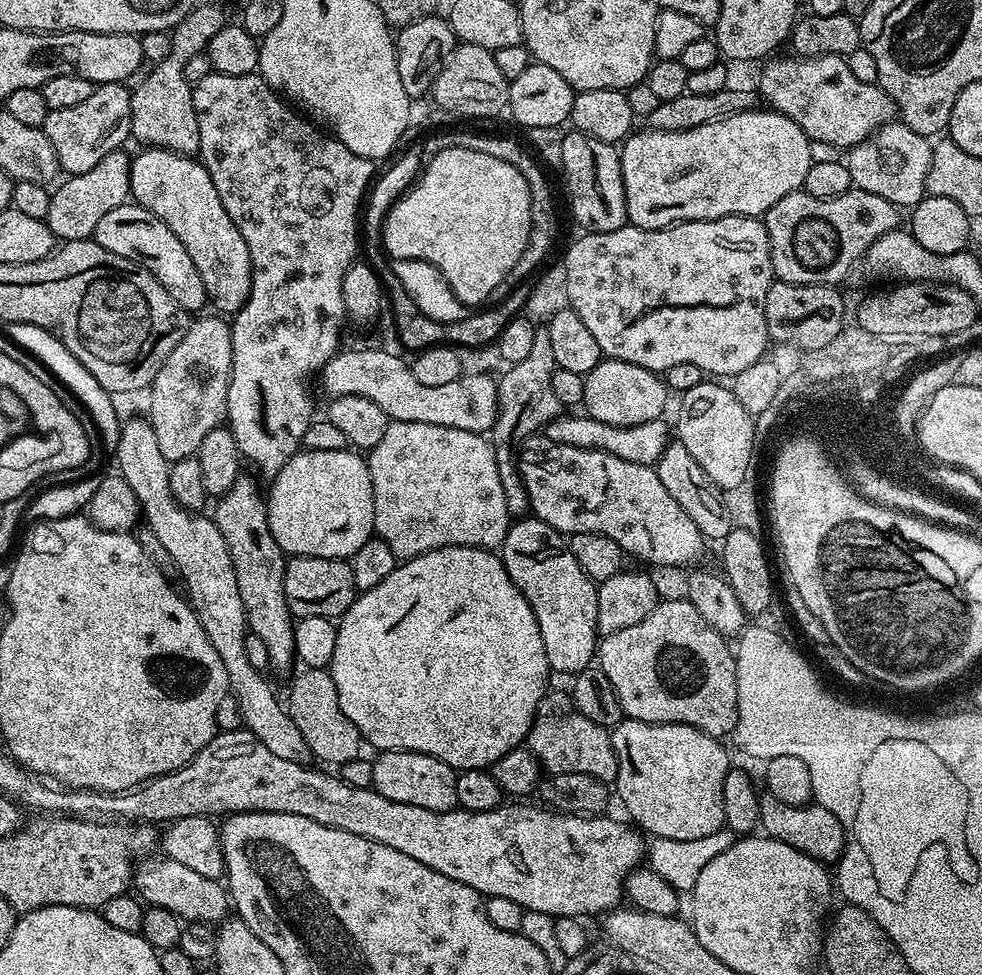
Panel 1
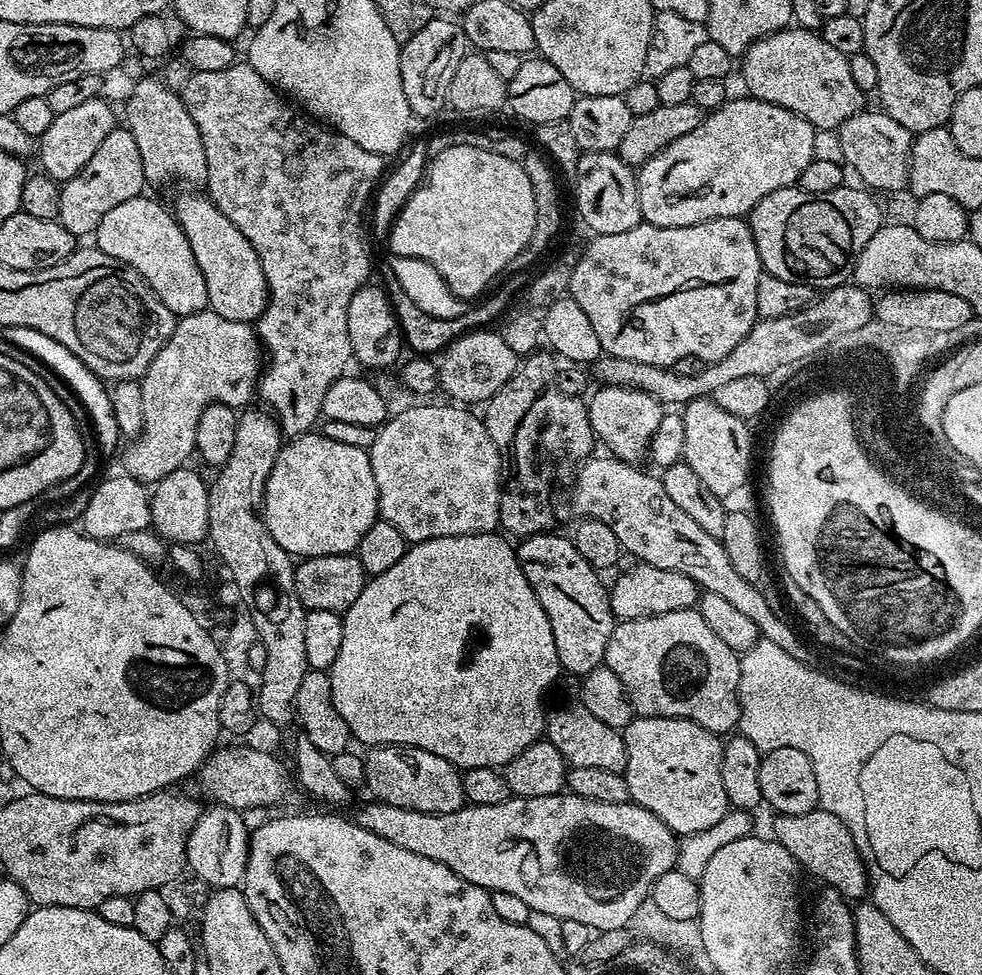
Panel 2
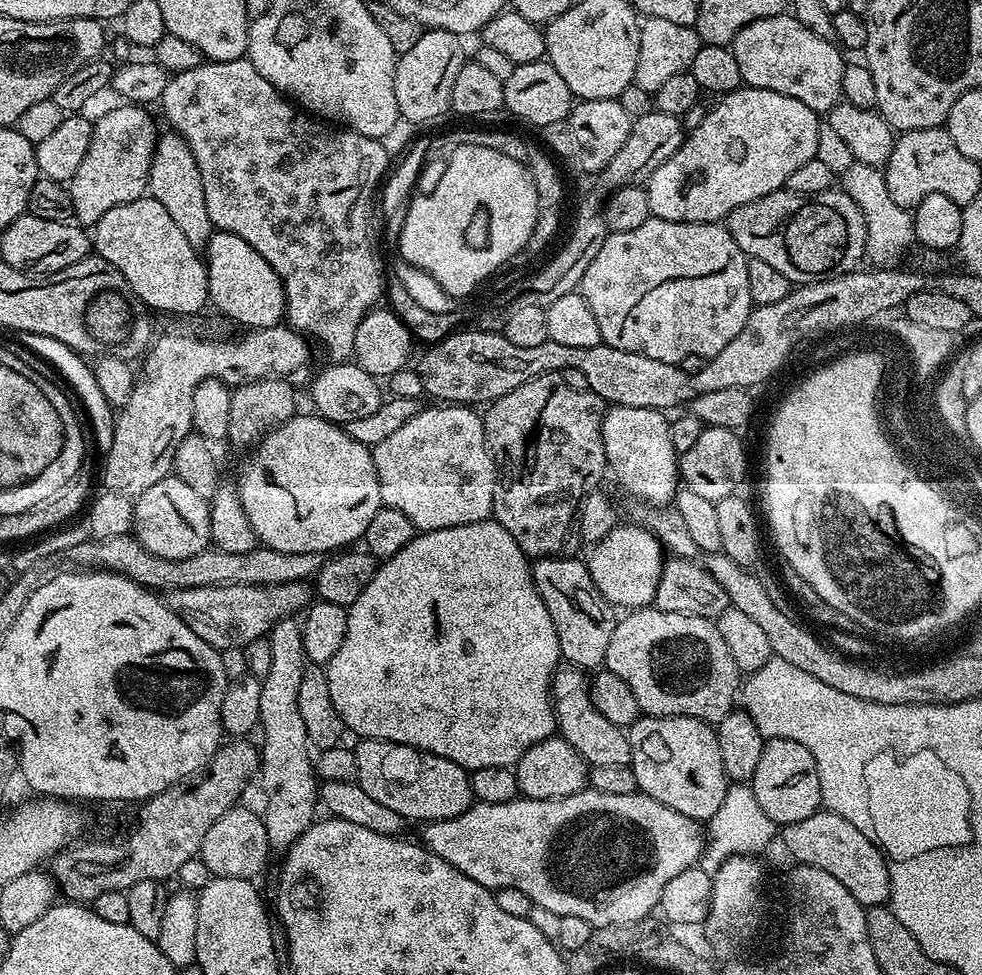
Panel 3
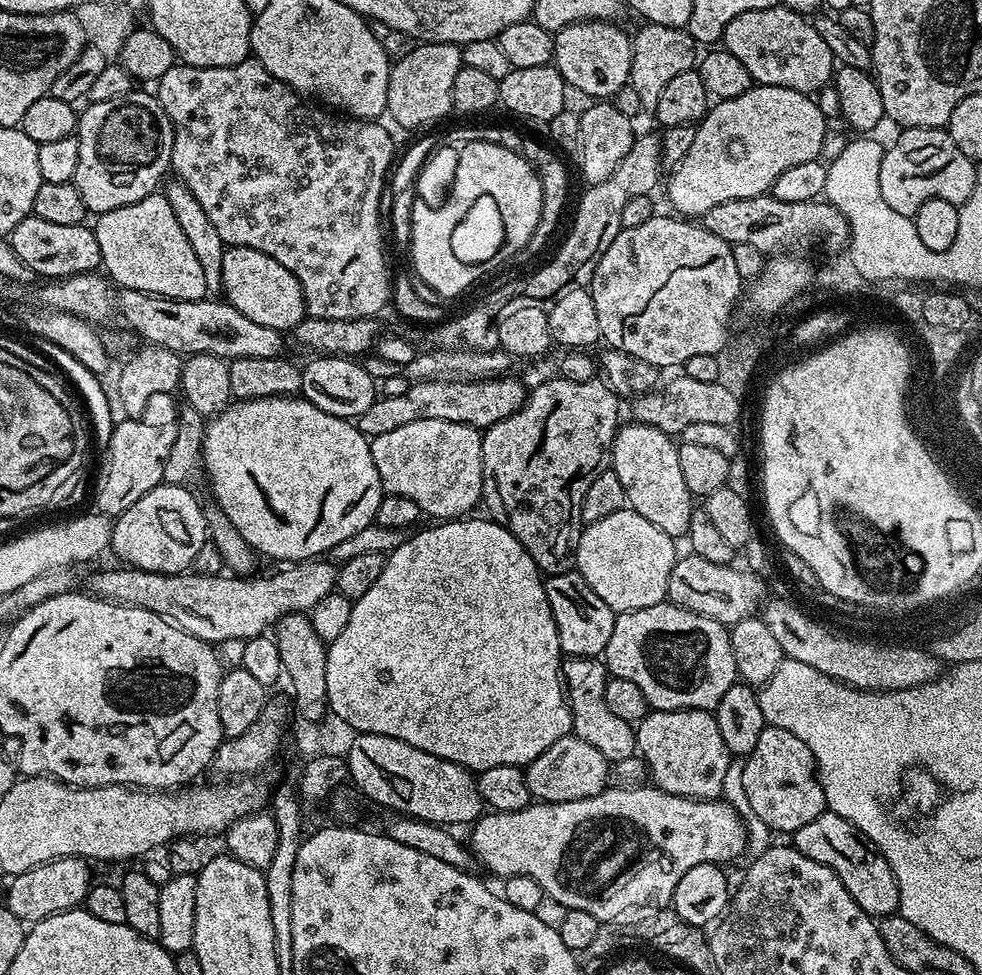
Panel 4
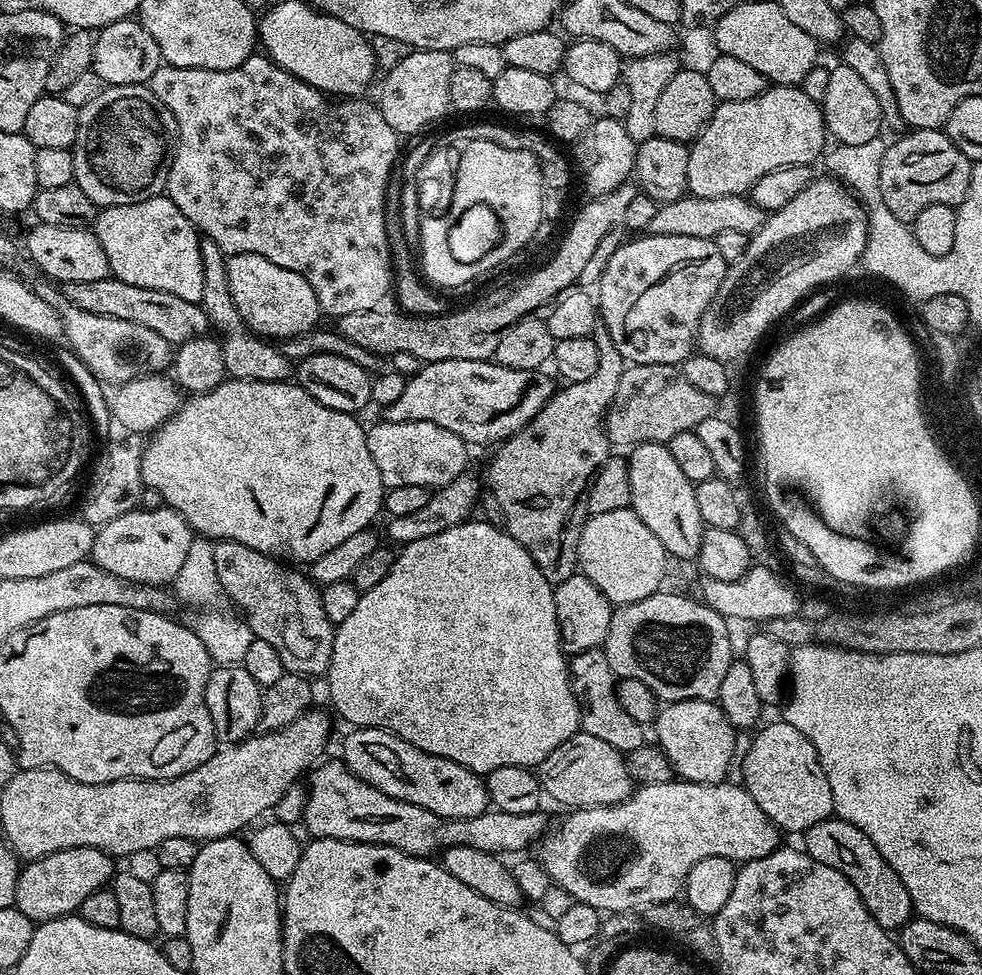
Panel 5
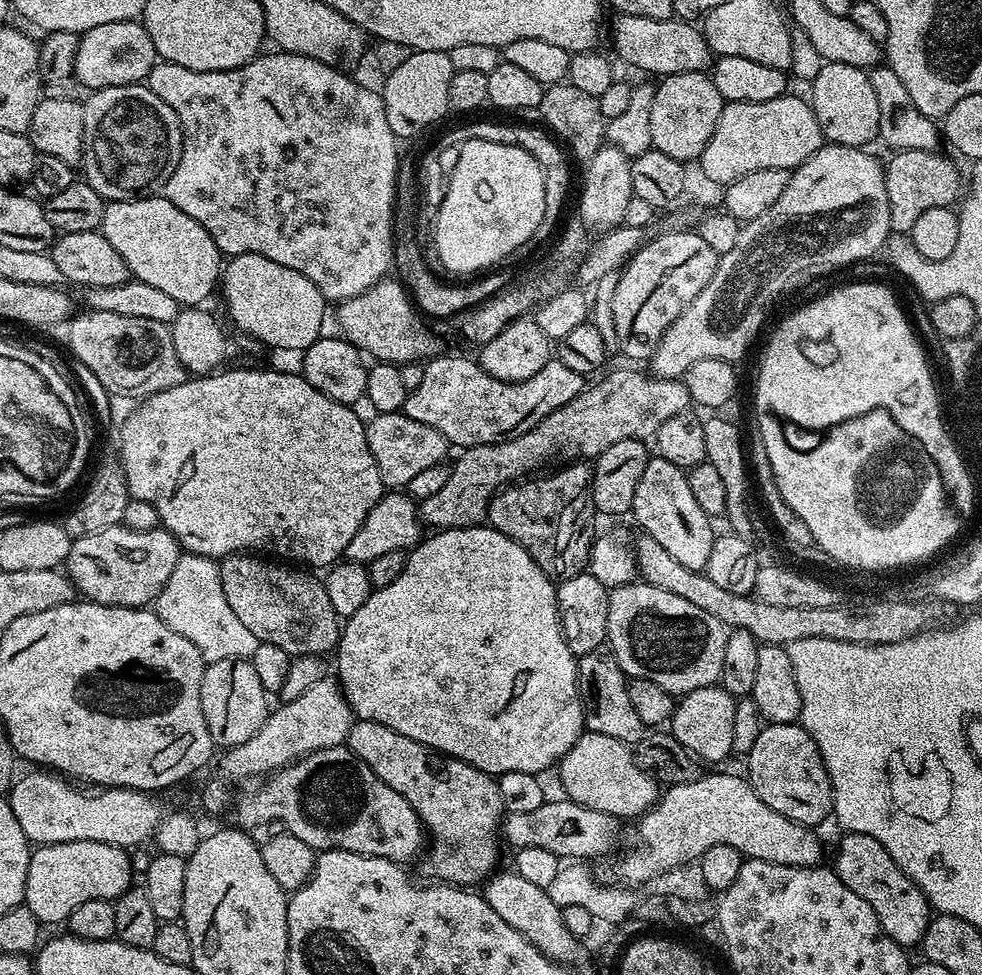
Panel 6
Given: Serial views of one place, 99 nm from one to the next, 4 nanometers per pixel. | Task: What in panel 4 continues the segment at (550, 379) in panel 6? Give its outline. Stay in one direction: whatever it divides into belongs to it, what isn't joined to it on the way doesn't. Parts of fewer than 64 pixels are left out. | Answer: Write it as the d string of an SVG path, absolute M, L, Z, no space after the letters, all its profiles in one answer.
M501 374L495 378L417 380L409 383L406 394L381 395L366 414L355 417L354 423L358 431L369 438L398 430L398 426L406 426L406 422L418 422L422 418L442 418L446 422L460 422L483 430L502 418L510 418L510 414L524 405L525 399L526 387L512 374Z

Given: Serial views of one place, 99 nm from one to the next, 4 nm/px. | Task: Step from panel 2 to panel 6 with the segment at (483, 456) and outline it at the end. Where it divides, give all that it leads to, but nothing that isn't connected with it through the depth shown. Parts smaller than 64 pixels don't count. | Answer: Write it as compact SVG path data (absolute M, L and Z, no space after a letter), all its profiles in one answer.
M382 412L373 415L373 420L367 421L368 445L370 454L374 454L374 462L378 462L378 474L382 478L385 489L404 490L407 489L410 478L414 478L421 470L430 470L430 466L441 463L445 459L444 455L450 451L450 445L445 436L434 426L426 426L422 422L414 422L414 418L399 412Z

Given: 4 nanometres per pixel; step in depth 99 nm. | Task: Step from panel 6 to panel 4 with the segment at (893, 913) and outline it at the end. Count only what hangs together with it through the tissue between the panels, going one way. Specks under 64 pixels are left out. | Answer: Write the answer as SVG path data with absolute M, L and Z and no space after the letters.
M825 810L814 818L814 822L806 822L798 831L791 833L791 847L797 848L806 858L814 858L814 862L822 862L822 866L830 866L834 874L850 890L850 898L866 910L866 914L873 918L883 918L893 915L899 909L900 895L898 894L898 882L894 878L894 870L881 856L871 842L863 836L846 818Z

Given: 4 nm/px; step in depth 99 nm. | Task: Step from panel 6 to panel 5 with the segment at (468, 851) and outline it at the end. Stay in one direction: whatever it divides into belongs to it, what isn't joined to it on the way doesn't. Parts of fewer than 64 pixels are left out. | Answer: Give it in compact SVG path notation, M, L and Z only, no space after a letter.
M352 728L344 740L342 759L355 776L362 778L370 786L422 806L435 816L470 818L489 811L488 785L477 773L450 758L426 754L410 742L381 728Z

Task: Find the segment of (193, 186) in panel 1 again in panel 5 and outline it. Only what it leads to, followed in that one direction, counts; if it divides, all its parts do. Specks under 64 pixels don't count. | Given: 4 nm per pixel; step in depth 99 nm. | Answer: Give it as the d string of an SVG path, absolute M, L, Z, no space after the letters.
M234 254L228 257L226 278L230 278L230 295L234 297L234 306L242 314L245 324L256 335L273 342L283 342L298 334L306 334L321 323L322 313L318 298L302 274L286 270L262 258L262 254Z

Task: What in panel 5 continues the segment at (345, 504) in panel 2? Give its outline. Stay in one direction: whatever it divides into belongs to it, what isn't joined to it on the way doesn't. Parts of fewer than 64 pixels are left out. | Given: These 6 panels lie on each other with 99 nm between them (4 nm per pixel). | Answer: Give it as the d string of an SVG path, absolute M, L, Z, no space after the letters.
M226 378L214 390L202 392L185 399L180 411L165 419L155 429L153 438L146 444L142 462L142 478L145 489L157 492L167 507L173 508L192 528L193 533L213 542L233 540L243 546L253 547L262 554L273 556L281 562L295 562L300 566L311 565L313 560L322 558L334 546L342 546L346 538L354 538L354 534L365 531L376 515L381 515L384 507L385 486L378 474L378 466L374 466L374 458L370 458L370 446L366 446L368 437L365 425L360 425L351 412L330 410L330 406L322 406L318 398L314 398L299 383L288 380L274 382L258 382L257 380L233 380Z

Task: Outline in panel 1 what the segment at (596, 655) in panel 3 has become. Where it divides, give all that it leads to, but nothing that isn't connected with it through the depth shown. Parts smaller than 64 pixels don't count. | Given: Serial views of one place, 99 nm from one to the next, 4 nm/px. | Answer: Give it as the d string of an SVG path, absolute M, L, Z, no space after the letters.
M520 518L509 523L498 555L504 561L506 574L510 574L514 586L522 590L530 610L534 610L549 669L553 673L575 674L589 667L598 652L598 584L578 566L578 558L568 551L565 537L546 526L546 522Z

